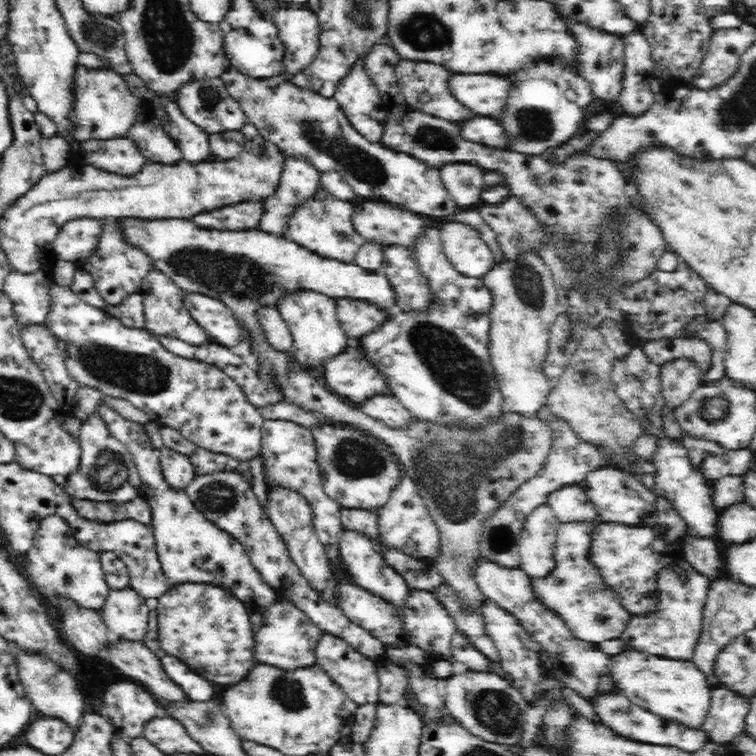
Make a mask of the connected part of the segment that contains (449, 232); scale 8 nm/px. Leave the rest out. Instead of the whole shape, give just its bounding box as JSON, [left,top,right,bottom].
[439,222,492,277]

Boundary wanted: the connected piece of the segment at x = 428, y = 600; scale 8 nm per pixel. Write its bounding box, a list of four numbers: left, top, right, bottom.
[404,590,460,660]

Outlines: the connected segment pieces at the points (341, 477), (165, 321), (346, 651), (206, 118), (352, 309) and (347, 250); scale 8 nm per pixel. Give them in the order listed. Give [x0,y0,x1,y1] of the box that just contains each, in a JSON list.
[[312,423,405,509],[140,270,208,344],[316,634,392,707],[173,77,247,134],[335,299,386,339],[283,184,366,262]]

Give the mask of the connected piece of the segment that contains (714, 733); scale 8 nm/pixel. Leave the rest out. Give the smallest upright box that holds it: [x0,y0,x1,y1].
[702,676,752,742]

